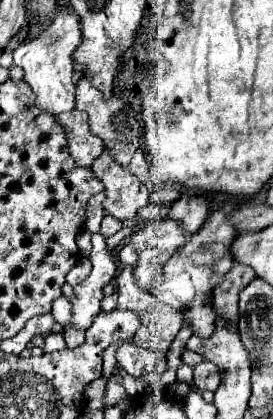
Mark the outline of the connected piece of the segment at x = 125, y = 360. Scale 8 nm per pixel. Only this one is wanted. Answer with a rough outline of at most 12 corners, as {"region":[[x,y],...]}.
{"region":[[122,342],[118,364],[132,376],[164,374],[166,358]]}

